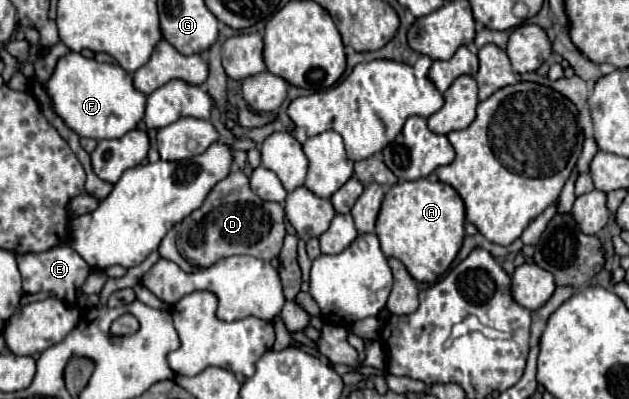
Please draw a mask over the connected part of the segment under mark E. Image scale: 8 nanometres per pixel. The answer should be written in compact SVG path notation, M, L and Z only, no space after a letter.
M56 245L42 253L24 253L24 255L18 253L16 263L22 275L24 293L54 293L62 301L74 301L78 297L78 289L92 271L88 263L68 245Z

